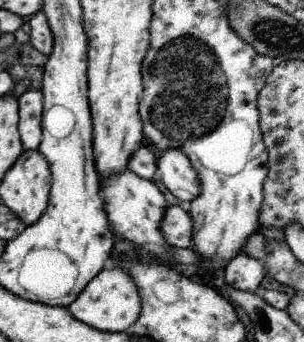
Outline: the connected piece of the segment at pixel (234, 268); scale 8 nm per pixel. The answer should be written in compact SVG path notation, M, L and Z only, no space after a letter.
M239 253L233 261L229 261L223 267L223 275L225 275L225 285L229 289L255 295L261 281L265 279L265 267L261 261L245 253Z

